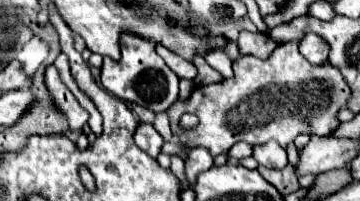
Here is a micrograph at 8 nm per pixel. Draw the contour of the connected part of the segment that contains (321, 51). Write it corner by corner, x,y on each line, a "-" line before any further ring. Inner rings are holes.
307,34
305,38
299,40
299,52
311,64
321,64
327,60
327,46
323,44
321,38
315,38
315,34

